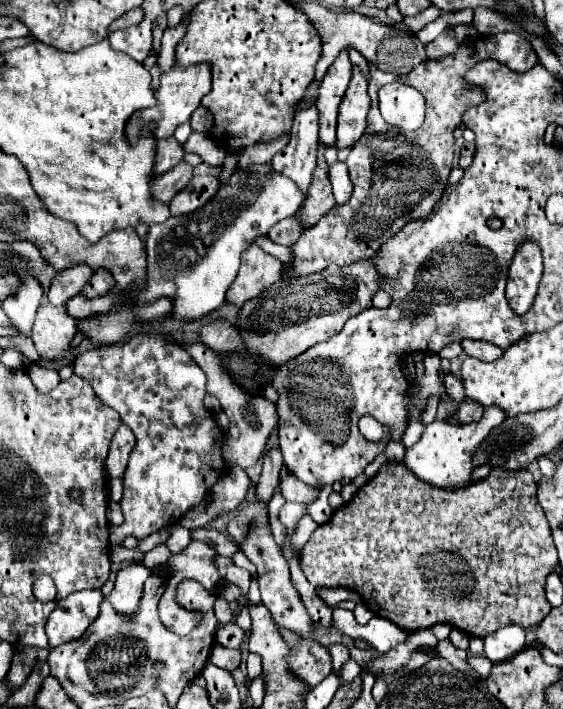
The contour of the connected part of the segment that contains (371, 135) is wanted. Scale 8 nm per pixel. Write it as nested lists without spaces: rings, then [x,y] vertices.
[[[502,32],[494,36],[484,36],[478,40],[464,42],[456,56],[438,62],[420,62],[412,72],[396,78],[416,90],[426,98],[426,122],[416,132],[404,132],[388,126],[378,110],[378,90],[392,82],[392,74],[382,72],[370,64],[370,86],[368,94],[372,98],[372,108],[368,114],[368,128],[364,136],[352,146],[346,160],[350,180],[354,184],[352,198],[344,206],[334,206],[320,222],[298,238],[292,246],[290,264],[284,266],[286,274],[306,276],[324,270],[328,264],[350,264],[358,258],[372,258],[374,252],[406,222],[422,218],[432,212],[442,192],[446,190],[448,174],[454,162],[454,136],[456,126],[462,124],[464,110],[484,102],[484,90],[468,86],[464,74],[482,60],[488,58],[520,58],[520,68],[530,70],[538,58],[528,40],[514,32]]]

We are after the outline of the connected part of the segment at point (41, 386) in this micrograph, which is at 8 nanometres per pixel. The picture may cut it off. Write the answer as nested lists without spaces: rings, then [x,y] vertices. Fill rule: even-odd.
[[[34,364],[34,366],[30,368],[30,378],[32,378],[34,386],[36,386],[40,392],[50,392],[50,390],[60,382],[58,370],[44,368],[44,366],[38,366],[38,364]]]

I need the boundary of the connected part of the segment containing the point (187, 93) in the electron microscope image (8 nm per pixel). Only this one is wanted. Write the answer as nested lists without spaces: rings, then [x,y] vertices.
[[[202,63],[196,66],[190,66],[190,68],[180,68],[178,64],[172,68],[172,72],[168,74],[162,74],[160,78],[160,88],[156,90],[156,100],[158,104],[150,110],[142,110],[140,112],[140,120],[128,120],[126,124],[126,138],[130,142],[136,142],[136,136],[140,132],[140,128],[148,122],[156,122],[156,128],[154,128],[154,138],[160,140],[160,138],[170,138],[176,130],[176,126],[184,124],[190,120],[192,112],[200,106],[200,100],[210,92],[210,65]]]

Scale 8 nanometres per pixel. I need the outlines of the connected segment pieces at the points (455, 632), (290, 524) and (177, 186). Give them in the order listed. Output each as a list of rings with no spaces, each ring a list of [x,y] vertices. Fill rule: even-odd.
[[[452,628],[452,632],[450,632],[450,640],[452,640],[452,644],[458,649],[469,648],[470,636],[464,634],[460,629]]]
[[[286,502],[284,506],[282,506],[282,510],[280,510],[280,522],[286,526],[286,530],[294,530],[296,526],[298,526],[298,522],[300,522],[300,518],[302,516],[306,516],[310,510],[308,510],[308,506],[306,504],[296,504],[296,502]]]
[[[180,162],[172,170],[168,170],[166,174],[154,178],[154,182],[150,186],[152,198],[168,204],[190,182],[190,178],[192,178],[192,168],[184,162]]]

